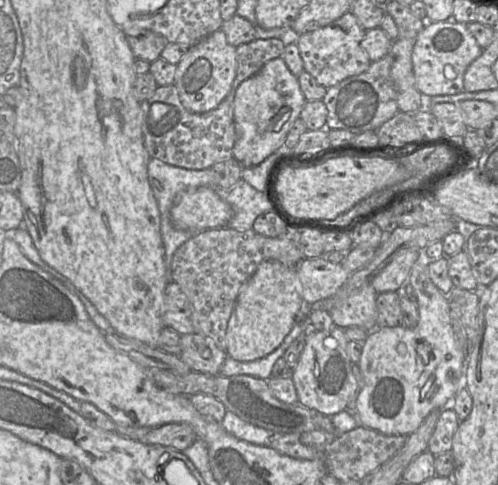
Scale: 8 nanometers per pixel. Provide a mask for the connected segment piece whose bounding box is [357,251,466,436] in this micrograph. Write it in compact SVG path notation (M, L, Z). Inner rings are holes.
M424 251L422 257L420 257L413 265L410 275L408 277L408 282L413 288L416 301L417 309L419 313L419 321L416 327L408 328L404 325L395 327L374 327L369 329L371 331L367 334L366 339L363 341L363 350L358 361L362 377L363 377L363 388L361 389L358 399L357 399L357 419L359 424L376 430L385 435L405 435L408 436L413 433L423 422L426 416L433 410L442 410L443 408L449 406L453 397L462 387L465 387L465 361L466 355L462 349L457 344L455 339L451 324L450 324L450 307L448 304L448 298L434 285L429 277L428 271L428 261L424 258Z

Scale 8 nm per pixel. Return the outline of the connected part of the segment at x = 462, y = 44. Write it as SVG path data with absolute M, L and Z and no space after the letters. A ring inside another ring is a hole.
M452 19L427 22L416 37L412 50L412 69L417 89L425 96L452 95L464 91L464 73L482 50L466 23Z

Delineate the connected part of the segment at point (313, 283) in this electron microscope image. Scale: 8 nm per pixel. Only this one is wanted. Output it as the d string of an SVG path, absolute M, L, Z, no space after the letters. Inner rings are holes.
M304 258L297 266L300 294L305 304L311 305L331 297L346 282L350 274L341 264L325 259Z

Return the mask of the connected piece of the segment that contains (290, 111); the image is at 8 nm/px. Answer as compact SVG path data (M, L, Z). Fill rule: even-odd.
M282 57L267 62L258 73L243 81L234 97L236 141L232 157L242 168L252 168L277 150L284 149L286 136L299 118L305 104L298 78L288 69Z

